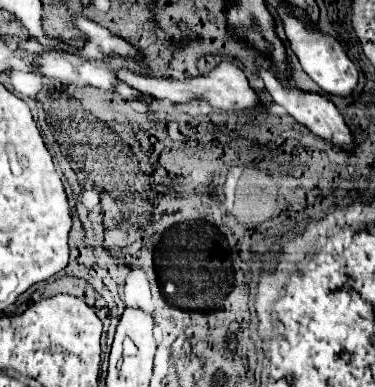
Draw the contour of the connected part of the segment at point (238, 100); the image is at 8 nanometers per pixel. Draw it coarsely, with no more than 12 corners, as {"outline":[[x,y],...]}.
{"outline":[[219,62],[209,74],[167,80],[115,72],[119,84],[157,100],[209,100],[219,110],[259,104],[241,68]]}

